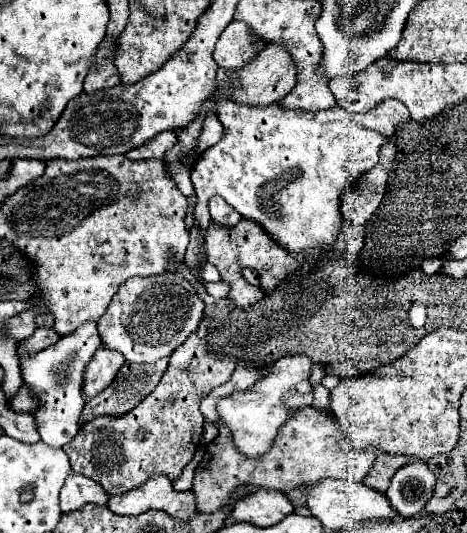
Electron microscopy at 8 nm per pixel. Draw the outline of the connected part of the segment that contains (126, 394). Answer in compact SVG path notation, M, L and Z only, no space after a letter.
M160 358L154 364L130 364L130 362L126 362L122 366L122 370L116 374L114 382L106 390L102 390L98 396L86 400L84 410L82 410L82 422L80 422L80 426L84 426L86 422L90 422L96 416L114 416L116 418L116 416L128 414L130 408L138 406L156 388L156 384L160 382L166 366L168 366L168 358Z

